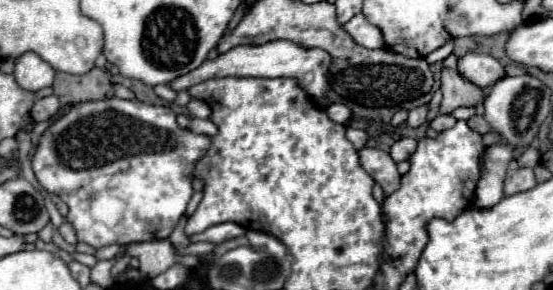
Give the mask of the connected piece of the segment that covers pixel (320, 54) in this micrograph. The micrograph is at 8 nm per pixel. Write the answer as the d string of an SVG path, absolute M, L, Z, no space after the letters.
M270 41L264 45L242 45L234 47L228 53L220 55L214 61L204 61L198 69L178 77L172 81L174 91L188 89L196 83L202 83L210 77L224 77L224 75L236 75L236 77L296 77L298 83L308 91L312 97L324 97L328 93L328 81L324 75L324 59L326 59L326 71L330 69L330 53L324 49L314 47L302 47L292 41Z

